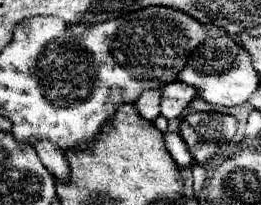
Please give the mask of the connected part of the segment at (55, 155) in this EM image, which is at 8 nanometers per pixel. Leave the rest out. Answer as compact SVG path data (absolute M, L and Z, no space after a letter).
M38 142L34 148L36 148L42 164L46 166L46 170L60 182L66 182L70 176L70 164L68 164L64 152L58 150L52 142Z

